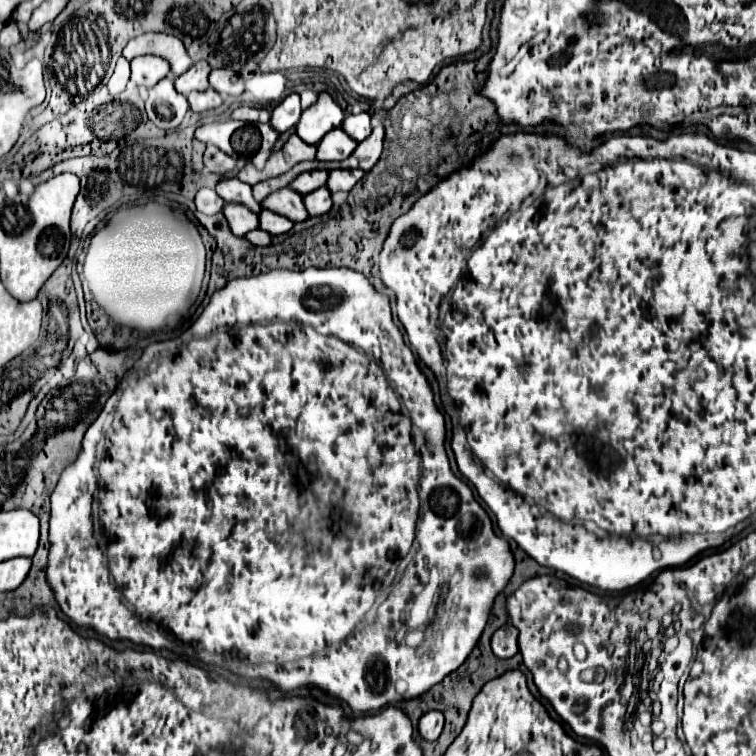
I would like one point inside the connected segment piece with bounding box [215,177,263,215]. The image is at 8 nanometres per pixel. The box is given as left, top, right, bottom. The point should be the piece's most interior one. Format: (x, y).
(232, 189)

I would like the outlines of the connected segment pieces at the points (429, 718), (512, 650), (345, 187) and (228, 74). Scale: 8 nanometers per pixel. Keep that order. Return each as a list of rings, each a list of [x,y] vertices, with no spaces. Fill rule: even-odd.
[[[427,711],[419,719],[419,733],[427,741],[435,741],[441,735],[441,729],[443,729],[443,713],[439,711]]]
[[[509,623],[495,631],[495,635],[491,639],[491,649],[493,649],[497,659],[511,659],[519,653],[517,635],[519,635],[519,631]]]
[[[335,169],[335,171],[329,171],[327,189],[331,193],[351,191],[363,177],[365,177],[365,171],[361,169]]]
[[[213,69],[209,75],[211,87],[221,95],[241,95],[245,91],[243,79],[231,69]]]

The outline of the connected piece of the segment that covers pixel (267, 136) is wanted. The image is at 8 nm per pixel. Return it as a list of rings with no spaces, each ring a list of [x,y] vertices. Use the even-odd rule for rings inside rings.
[[[255,123],[255,129],[257,129],[257,133],[259,133],[259,145],[257,145],[257,149],[261,149],[261,151],[271,151],[273,145],[275,145],[275,141],[279,139],[279,133],[277,133],[269,123],[267,123],[267,125]]]

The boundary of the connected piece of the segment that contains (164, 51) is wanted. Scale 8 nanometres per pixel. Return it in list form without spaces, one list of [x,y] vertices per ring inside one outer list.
[[[145,33],[145,35],[131,39],[127,43],[127,47],[123,49],[123,57],[127,61],[131,61],[139,55],[163,57],[171,65],[171,77],[173,79],[191,67],[191,59],[189,59],[183,43],[177,37],[165,35],[165,33]]]

